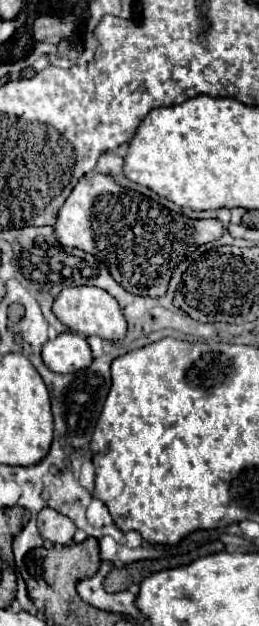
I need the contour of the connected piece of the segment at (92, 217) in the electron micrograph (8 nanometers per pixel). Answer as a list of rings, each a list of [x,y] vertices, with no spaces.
[[[84,175],[58,213],[54,235],[66,249],[82,249],[102,261],[110,275],[132,295],[162,297],[174,269],[200,245],[226,233],[220,219],[190,219],[162,207],[138,191],[124,189],[112,175]]]

